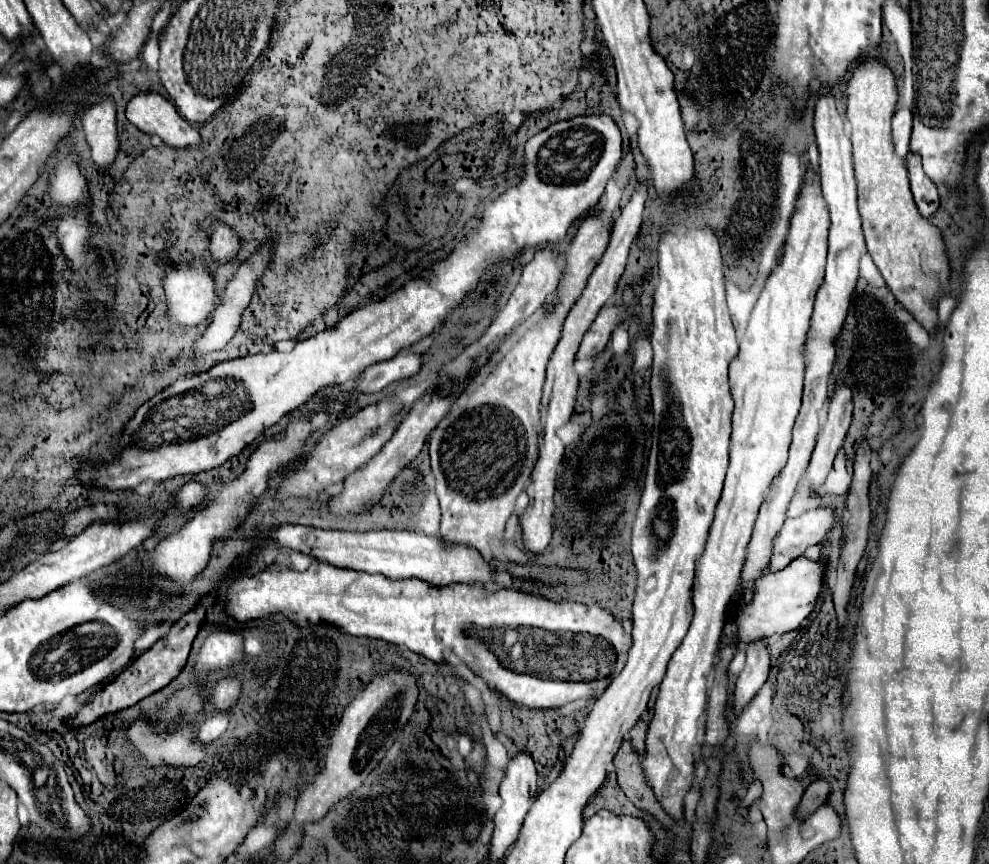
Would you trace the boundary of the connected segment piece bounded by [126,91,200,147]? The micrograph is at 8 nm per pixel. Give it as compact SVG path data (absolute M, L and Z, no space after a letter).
M142 91L126 105L126 119L144 133L156 133L164 143L188 147L200 143L200 133L184 121L176 107L156 91Z

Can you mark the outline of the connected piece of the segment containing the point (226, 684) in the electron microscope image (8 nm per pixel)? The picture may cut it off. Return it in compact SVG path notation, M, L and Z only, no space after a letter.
M236 677L220 679L214 685L214 691L212 691L212 705L214 705L214 709L220 711L220 713L226 713L240 699L240 693L242 693L240 679L236 679Z

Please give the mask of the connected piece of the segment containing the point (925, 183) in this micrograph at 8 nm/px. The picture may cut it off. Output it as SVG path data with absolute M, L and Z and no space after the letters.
M908 151L906 163L908 163L910 187L912 187L912 195L914 195L916 207L918 207L918 211L920 211L924 217L930 217L930 215L938 209L938 205L940 205L938 189L936 189L936 185L924 175L918 153Z

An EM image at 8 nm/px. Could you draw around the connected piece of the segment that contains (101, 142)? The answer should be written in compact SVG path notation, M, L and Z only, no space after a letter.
M104 99L88 111L82 111L80 119L84 125L88 145L92 149L92 159L96 161L96 165L108 167L118 153L116 111L112 99Z

